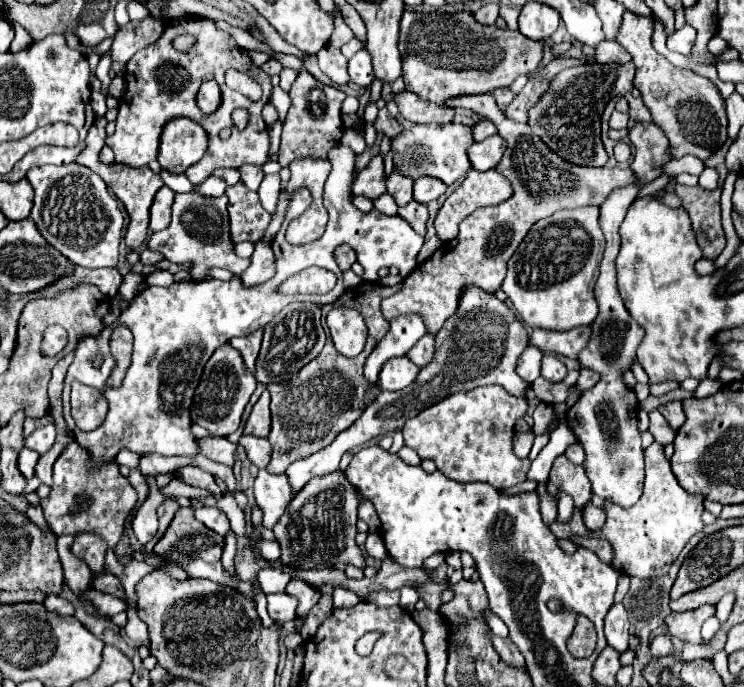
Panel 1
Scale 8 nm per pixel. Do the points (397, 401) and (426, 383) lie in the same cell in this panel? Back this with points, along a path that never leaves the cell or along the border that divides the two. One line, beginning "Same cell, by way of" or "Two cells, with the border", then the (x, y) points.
Same cell, by way of (413, 395)

